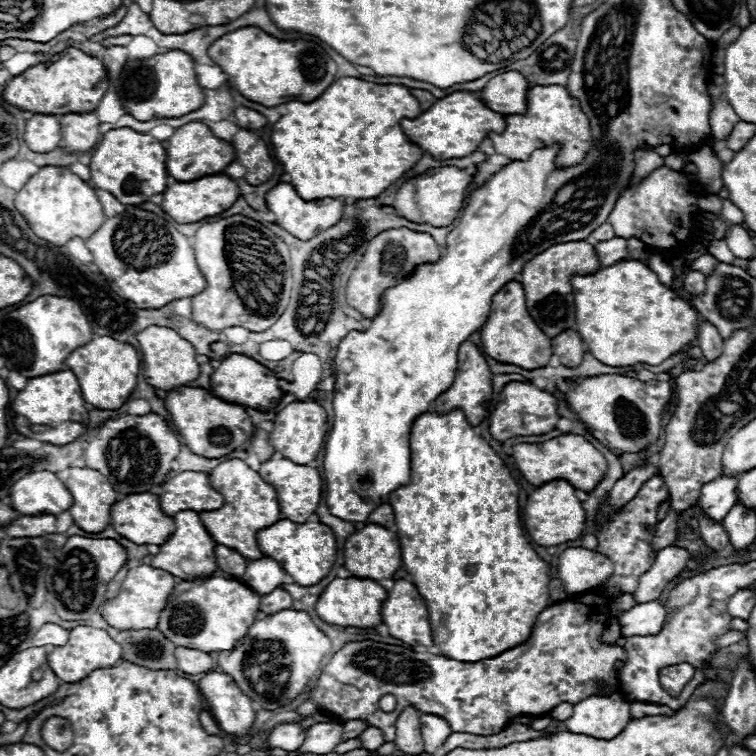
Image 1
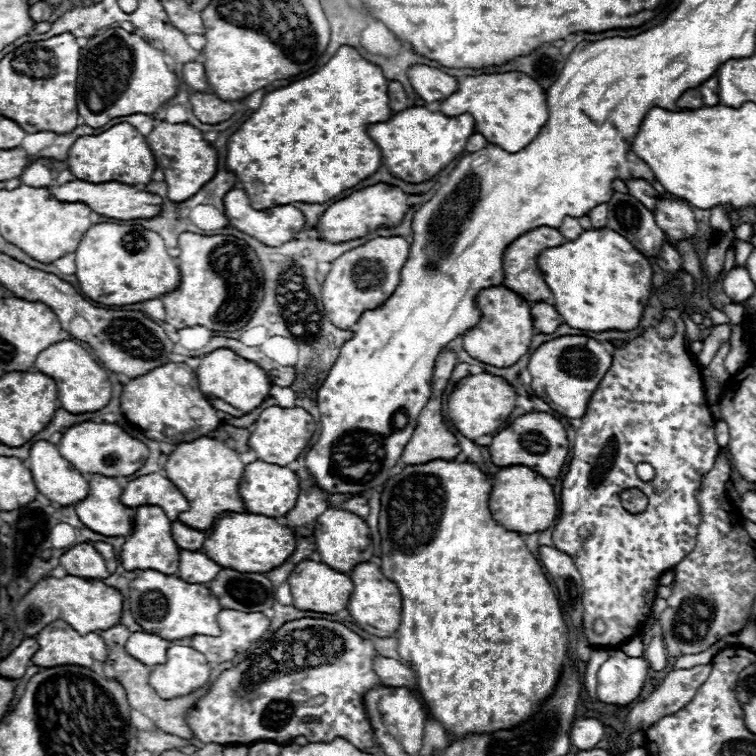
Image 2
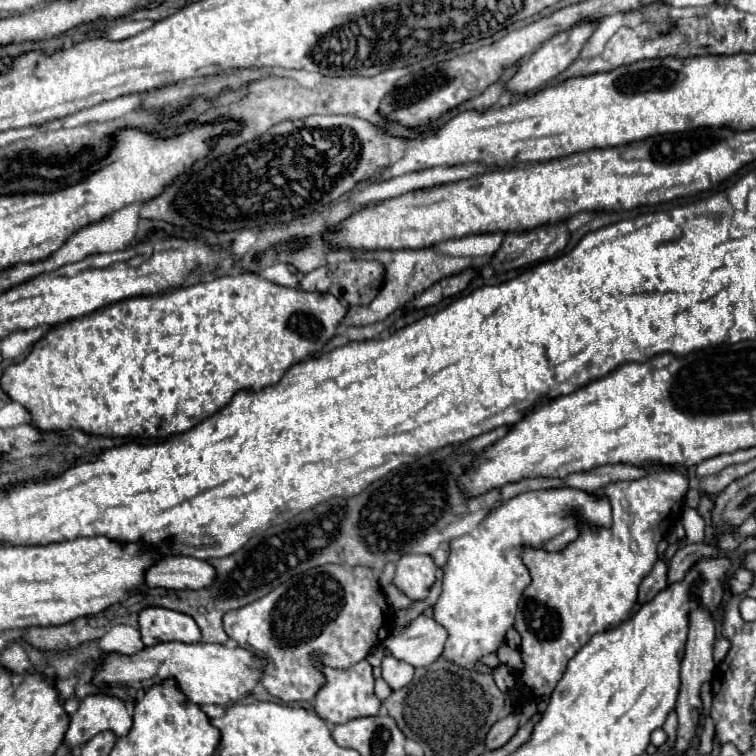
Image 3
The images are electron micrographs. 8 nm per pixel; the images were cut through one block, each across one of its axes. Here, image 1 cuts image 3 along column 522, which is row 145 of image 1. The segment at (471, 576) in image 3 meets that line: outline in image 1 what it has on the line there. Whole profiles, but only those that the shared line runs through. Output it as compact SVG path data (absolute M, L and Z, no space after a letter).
M552 84L548 88L536 88L536 86L528 88L526 114L506 116L506 130L502 134L492 132L488 138L492 140L496 154L502 154L510 160L528 160L534 150L552 146L554 142L562 142L560 166L580 164L580 160L584 160L592 144L588 116L580 110L578 100L572 98L568 90L560 88L558 84Z

